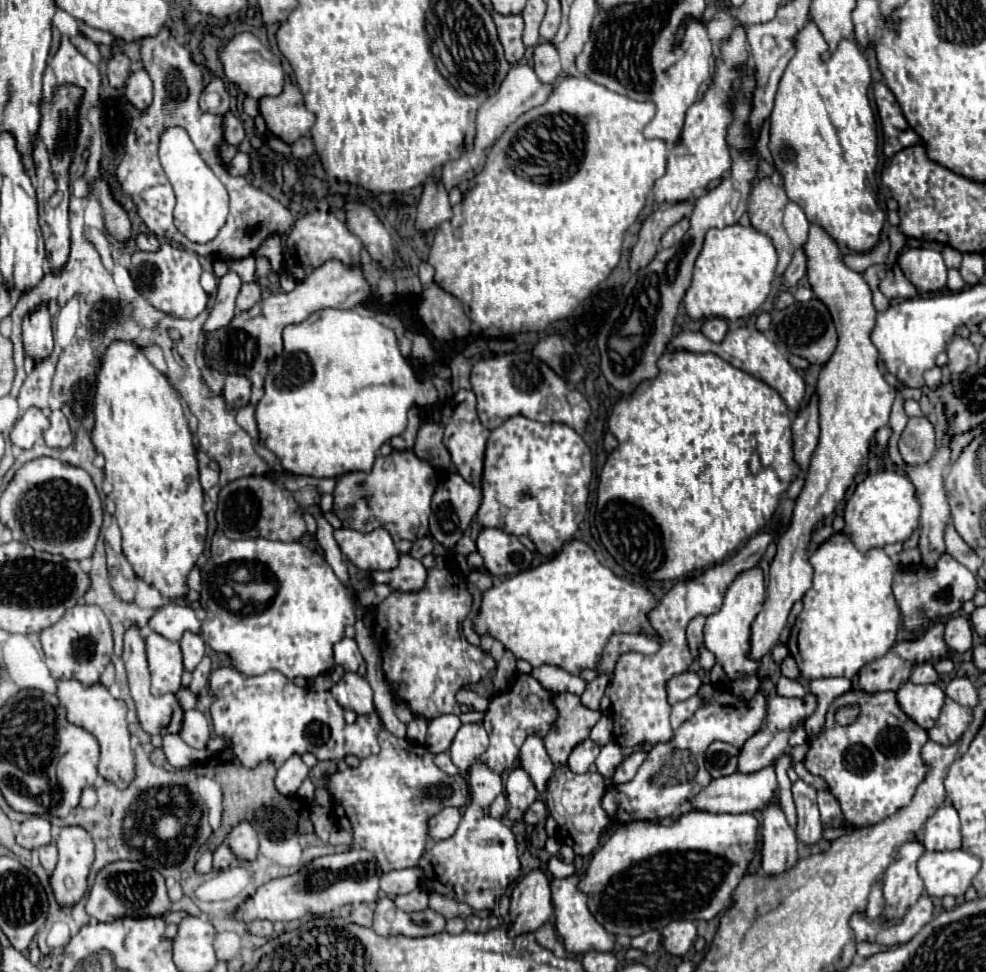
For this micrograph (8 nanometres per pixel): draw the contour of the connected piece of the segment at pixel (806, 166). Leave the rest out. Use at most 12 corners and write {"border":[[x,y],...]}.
{"border":[[809,21],[769,151],[787,197],[849,251],[879,243],[869,63]]}

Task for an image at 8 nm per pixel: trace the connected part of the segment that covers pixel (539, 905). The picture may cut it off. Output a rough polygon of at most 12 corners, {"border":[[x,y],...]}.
{"border":[[527,873],[511,893],[511,931],[539,929],[553,913],[551,879]]}

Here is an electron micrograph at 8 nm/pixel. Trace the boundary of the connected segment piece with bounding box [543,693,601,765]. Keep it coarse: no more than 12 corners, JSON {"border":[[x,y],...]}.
{"border":[[577,695],[555,699],[559,717],[545,735],[555,765],[565,765],[601,713]]}

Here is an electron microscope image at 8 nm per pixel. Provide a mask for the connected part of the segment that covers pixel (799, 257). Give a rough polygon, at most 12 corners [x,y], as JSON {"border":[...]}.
{"border":[[795,249],[783,275],[787,287],[795,287],[807,275],[805,249]]}

